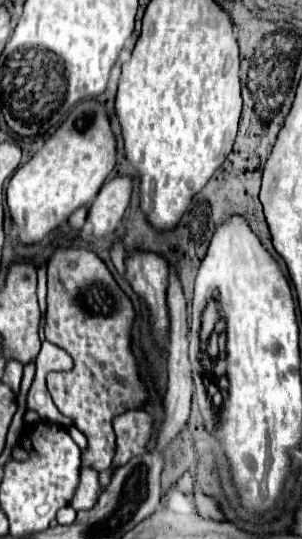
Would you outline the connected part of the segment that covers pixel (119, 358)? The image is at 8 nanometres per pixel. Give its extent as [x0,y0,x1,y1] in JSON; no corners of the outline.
[44,249,146,471]

